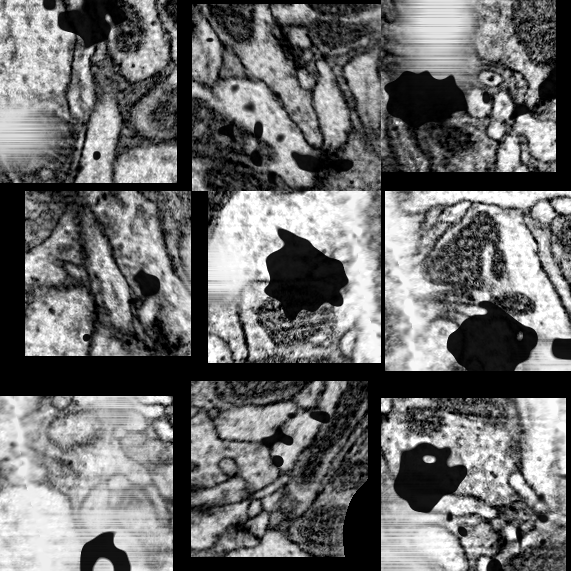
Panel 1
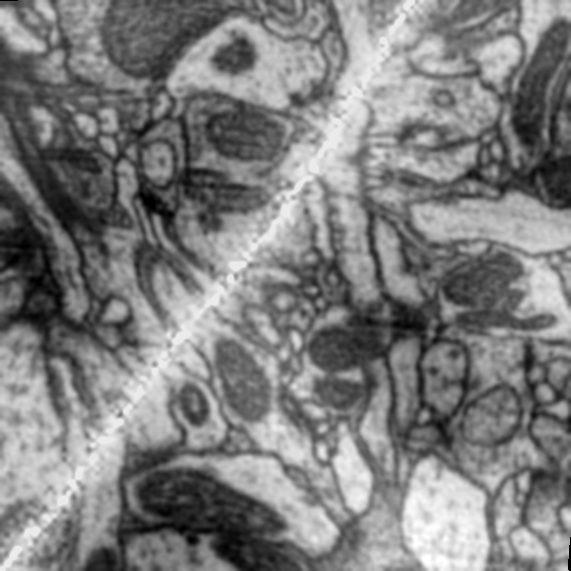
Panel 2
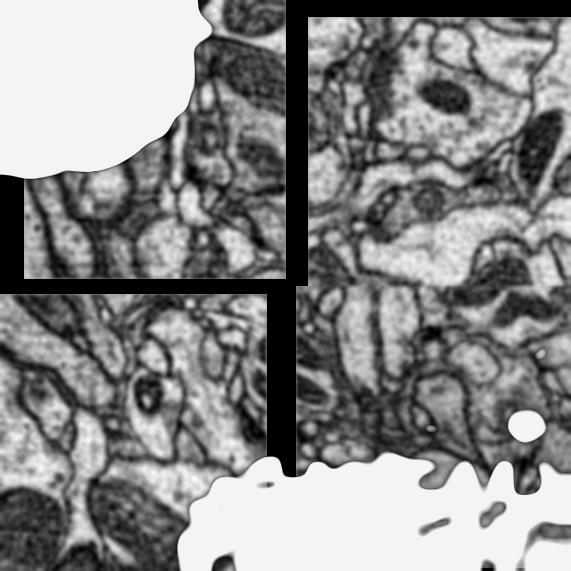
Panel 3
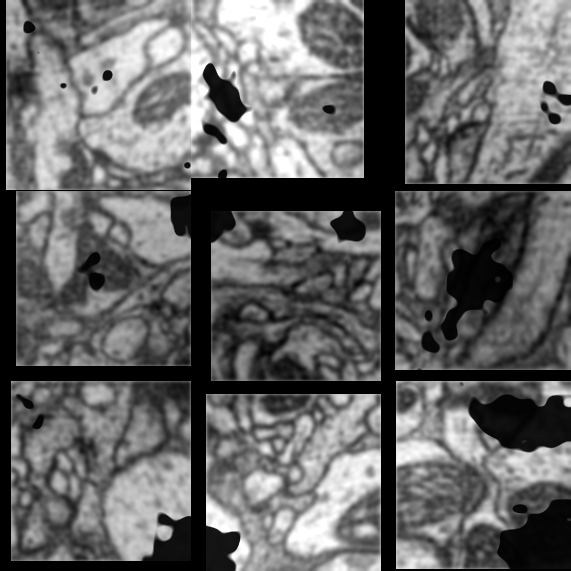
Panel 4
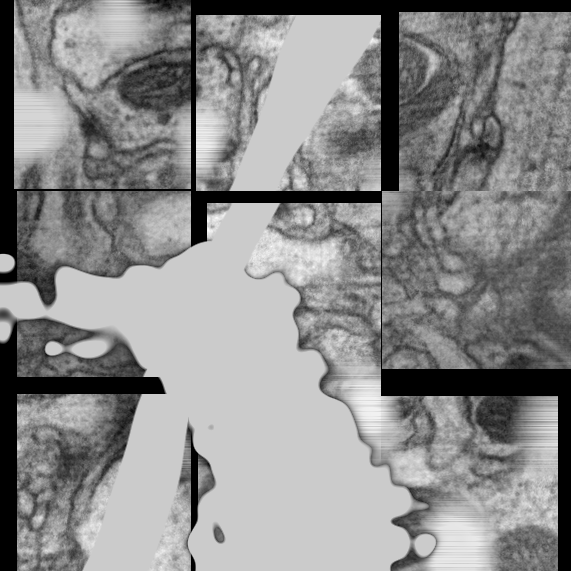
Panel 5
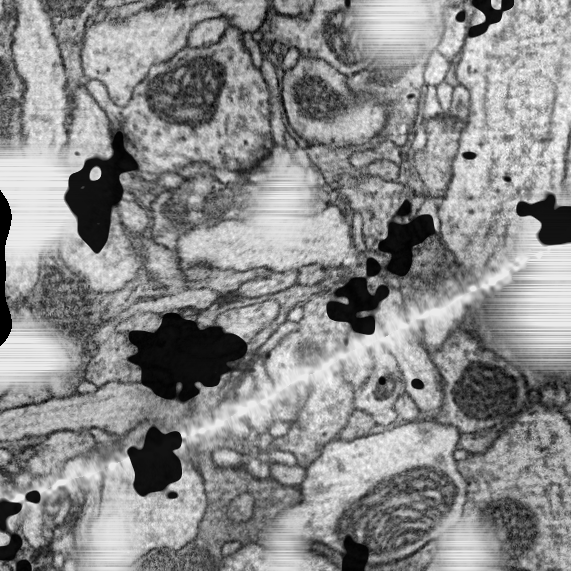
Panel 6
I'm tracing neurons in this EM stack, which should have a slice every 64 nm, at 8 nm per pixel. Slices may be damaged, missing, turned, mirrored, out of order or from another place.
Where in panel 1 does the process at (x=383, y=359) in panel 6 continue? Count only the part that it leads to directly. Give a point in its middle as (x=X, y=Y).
(x=203, y=50)

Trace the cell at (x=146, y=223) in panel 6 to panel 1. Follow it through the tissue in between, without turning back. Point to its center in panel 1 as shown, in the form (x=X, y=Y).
(x=452, y=214)

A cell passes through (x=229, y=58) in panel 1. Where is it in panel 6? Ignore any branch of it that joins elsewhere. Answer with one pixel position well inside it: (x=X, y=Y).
(x=359, y=424)

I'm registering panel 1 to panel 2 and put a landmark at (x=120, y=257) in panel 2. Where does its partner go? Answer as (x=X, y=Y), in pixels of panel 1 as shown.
(x=158, y=239)

